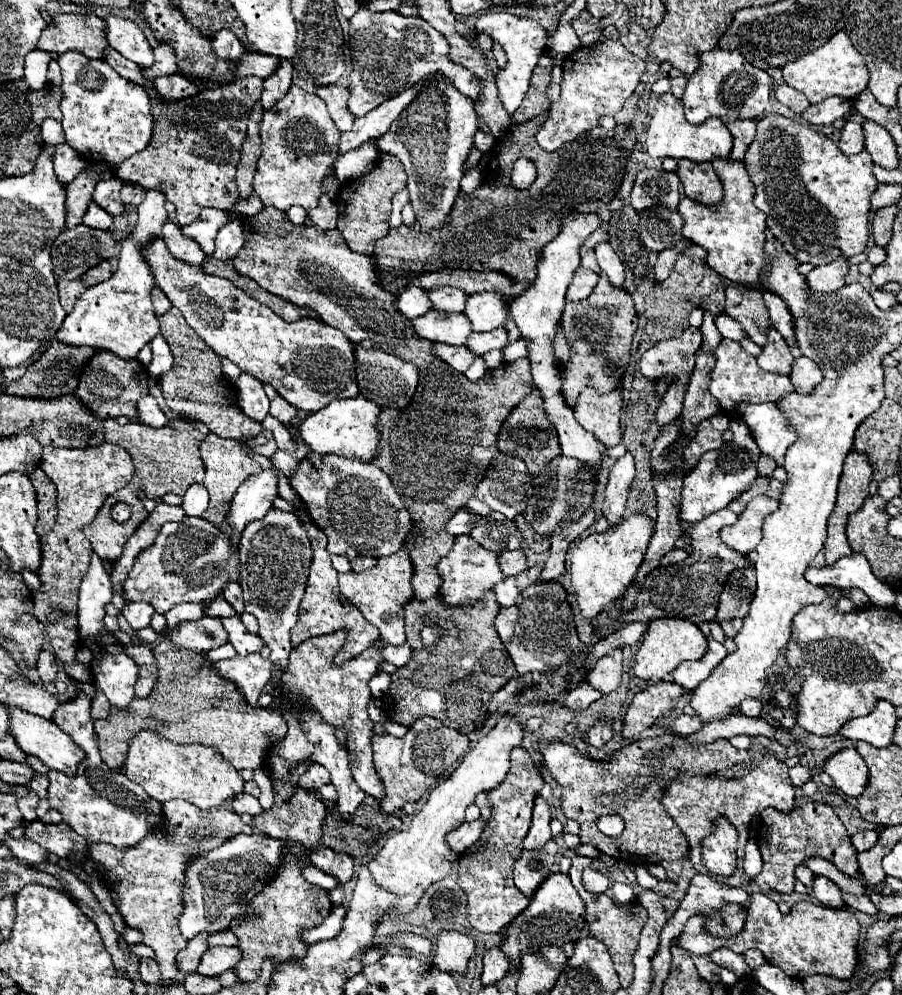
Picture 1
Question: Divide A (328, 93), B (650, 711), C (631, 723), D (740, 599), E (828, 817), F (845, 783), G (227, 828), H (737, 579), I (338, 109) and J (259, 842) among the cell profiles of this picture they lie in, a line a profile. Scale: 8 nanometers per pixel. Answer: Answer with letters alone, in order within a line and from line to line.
A I
B C
D H
E
F
G
J

